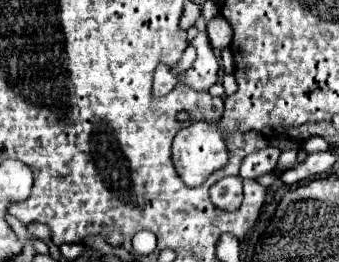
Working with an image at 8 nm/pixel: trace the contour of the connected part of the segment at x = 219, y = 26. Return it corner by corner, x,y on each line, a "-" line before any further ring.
222,16
212,18
208,22
206,30
208,30
208,36
210,36
210,46
214,50
222,52
222,50
226,50
230,46
230,42
232,42
232,28
230,28
230,24

